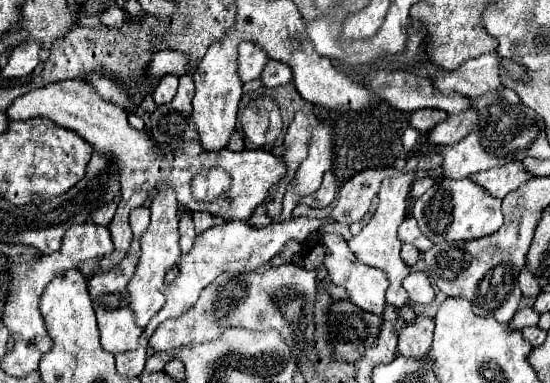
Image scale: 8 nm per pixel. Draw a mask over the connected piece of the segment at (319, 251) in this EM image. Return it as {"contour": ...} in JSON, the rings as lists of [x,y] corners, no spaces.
{"contour":[[[318,244],[318,246],[312,248],[310,254],[304,258],[304,266],[306,266],[308,270],[316,270],[316,272],[318,272],[318,280],[322,280],[322,278],[328,276],[326,268],[324,268],[324,256],[326,256],[326,248],[324,248],[322,244]]]}

